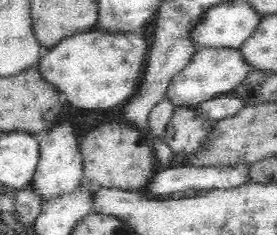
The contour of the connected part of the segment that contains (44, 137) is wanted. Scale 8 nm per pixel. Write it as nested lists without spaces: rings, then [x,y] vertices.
[[[63,121],[51,126],[38,135],[40,161],[37,163],[31,186],[41,194],[41,198],[54,198],[79,187],[84,182],[83,157],[80,153],[79,140],[75,133],[75,125],[71,121]]]

